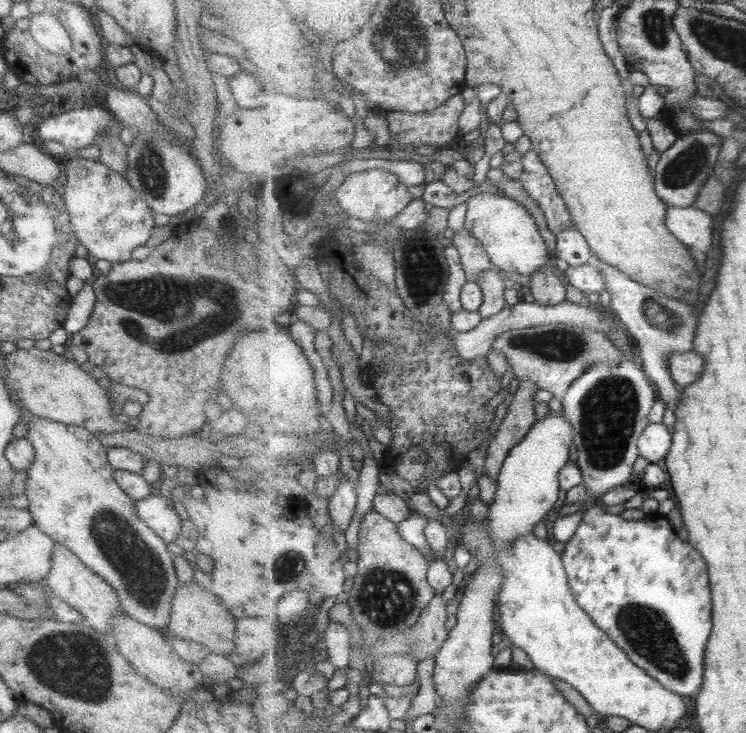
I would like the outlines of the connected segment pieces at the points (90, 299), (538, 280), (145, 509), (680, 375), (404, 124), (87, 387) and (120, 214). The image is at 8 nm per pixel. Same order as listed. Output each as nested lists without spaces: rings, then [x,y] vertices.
[[[90,281],[86,282],[77,296],[73,298],[63,325],[69,336],[77,334],[82,328],[86,327],[86,324],[90,321],[94,305],[96,305],[96,300],[97,297]]]
[[[550,260],[545,267],[532,274],[530,290],[535,296],[536,302],[546,304],[546,306],[562,304],[569,296],[567,287],[562,283]]]
[[[150,495],[135,501],[138,516],[160,536],[167,544],[174,543],[182,528],[182,520],[172,499],[158,495]]]
[[[696,351],[674,352],[668,358],[668,363],[670,363],[670,371],[674,375],[674,381],[682,390],[691,386],[690,384],[698,382],[706,370],[706,359]]]
[[[462,94],[453,96],[440,108],[422,113],[413,112],[391,112],[388,114],[392,126],[393,138],[404,144],[417,145],[425,149],[448,148],[448,144],[462,135],[460,128],[460,118],[464,110],[468,108],[466,98]]]
[[[18,348],[12,353],[6,353],[4,366],[4,384],[26,410],[54,422],[84,427],[96,436],[127,430],[127,424],[116,420],[112,414],[112,404],[96,378],[92,378],[76,361],[70,361],[51,349]]]
[[[71,154],[64,158],[63,162],[66,165],[66,186],[61,188],[62,200],[79,243],[96,259],[106,260],[112,264],[130,260],[132,251],[146,244],[152,229],[156,226],[154,222],[156,215],[153,210],[138,195],[138,191],[132,188],[123,174],[100,161],[92,161],[92,159]]]

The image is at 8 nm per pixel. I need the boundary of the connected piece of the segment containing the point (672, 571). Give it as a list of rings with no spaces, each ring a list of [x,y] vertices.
[[[601,503],[592,504],[563,552],[570,585],[578,602],[600,628],[606,628],[630,658],[645,668],[670,690],[682,696],[698,694],[704,686],[706,650],[714,628],[714,592],[706,557],[689,540],[684,541],[666,516],[626,520],[621,514],[611,514]]]

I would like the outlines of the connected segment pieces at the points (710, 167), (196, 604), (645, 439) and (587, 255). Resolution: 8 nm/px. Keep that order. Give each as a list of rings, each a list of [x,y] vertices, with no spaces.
[[[700,132],[678,136],[674,145],[661,154],[657,165],[656,184],[658,195],[669,204],[670,207],[688,208],[694,207],[702,188],[708,184],[714,172],[719,171],[720,160],[724,150],[726,138],[714,132]]]
[[[193,581],[190,584],[178,584],[172,596],[172,612],[170,612],[170,620],[165,629],[184,641],[188,640],[206,646],[210,653],[226,655],[236,652],[236,622],[235,616],[217,596],[206,592],[198,582]]]
[[[650,423],[640,439],[641,456],[650,463],[660,462],[667,458],[674,444],[675,434],[670,432],[666,424]]]
[[[572,224],[570,230],[560,232],[560,236],[557,236],[557,249],[558,258],[571,267],[585,266],[595,260],[591,244],[576,224]]]

